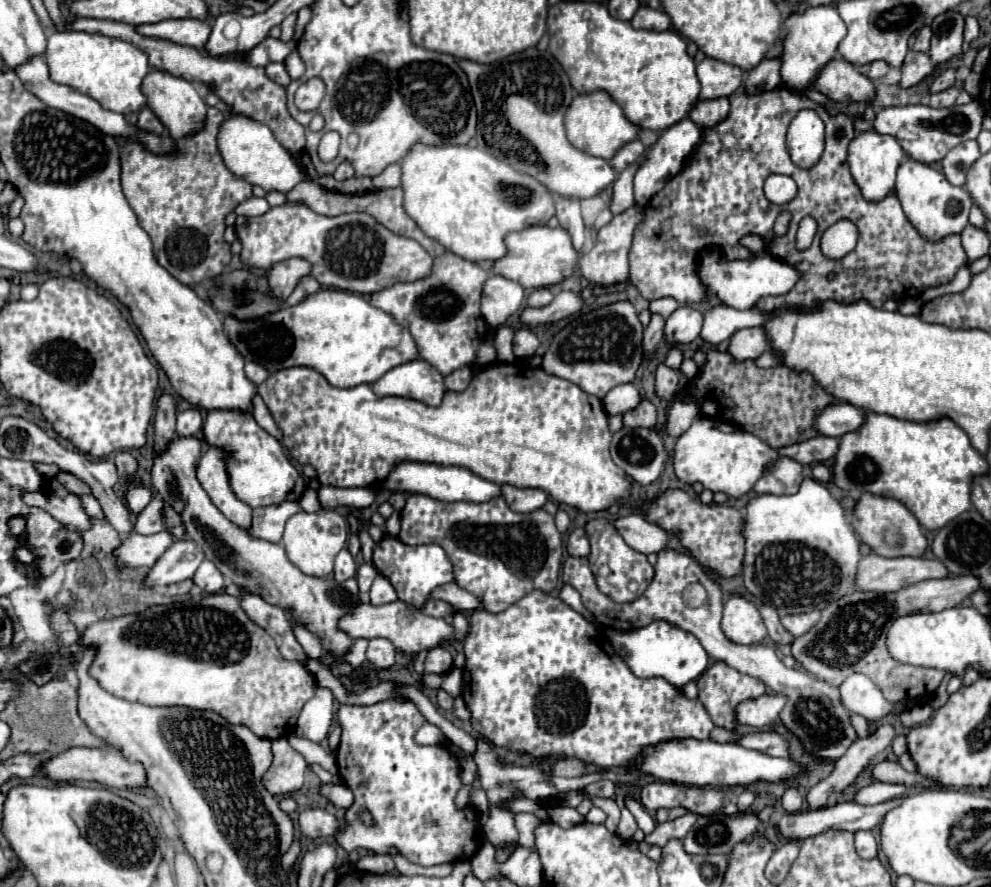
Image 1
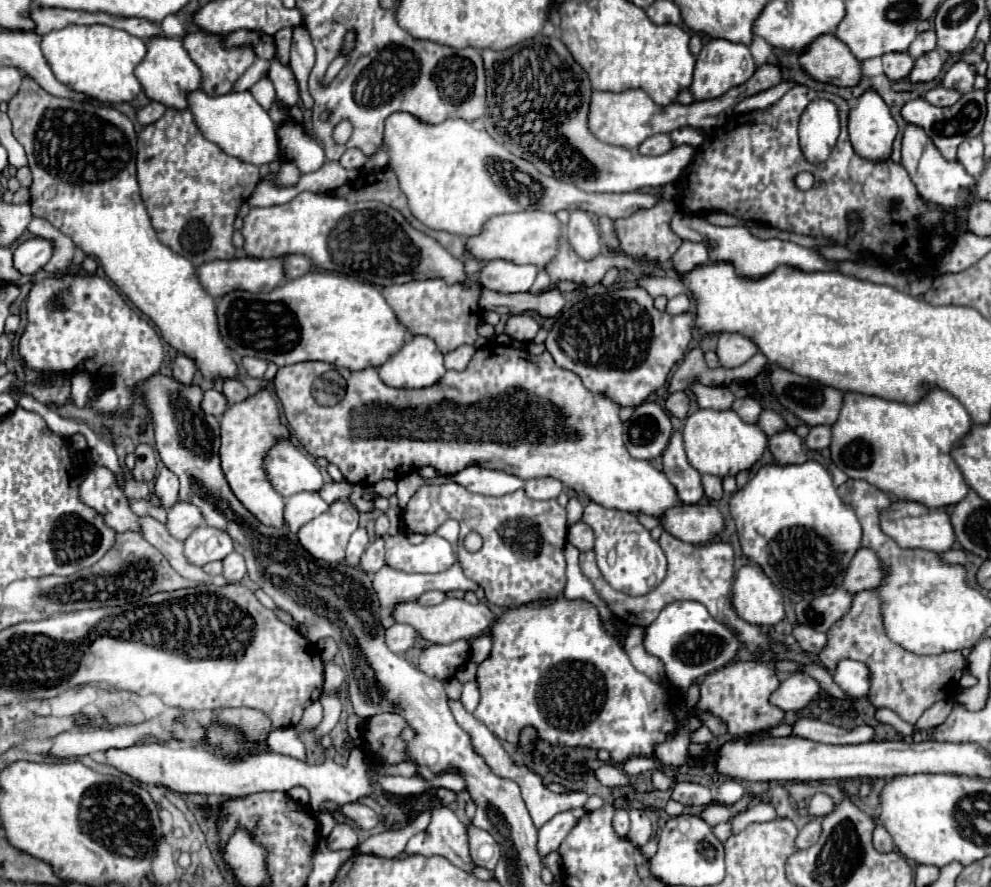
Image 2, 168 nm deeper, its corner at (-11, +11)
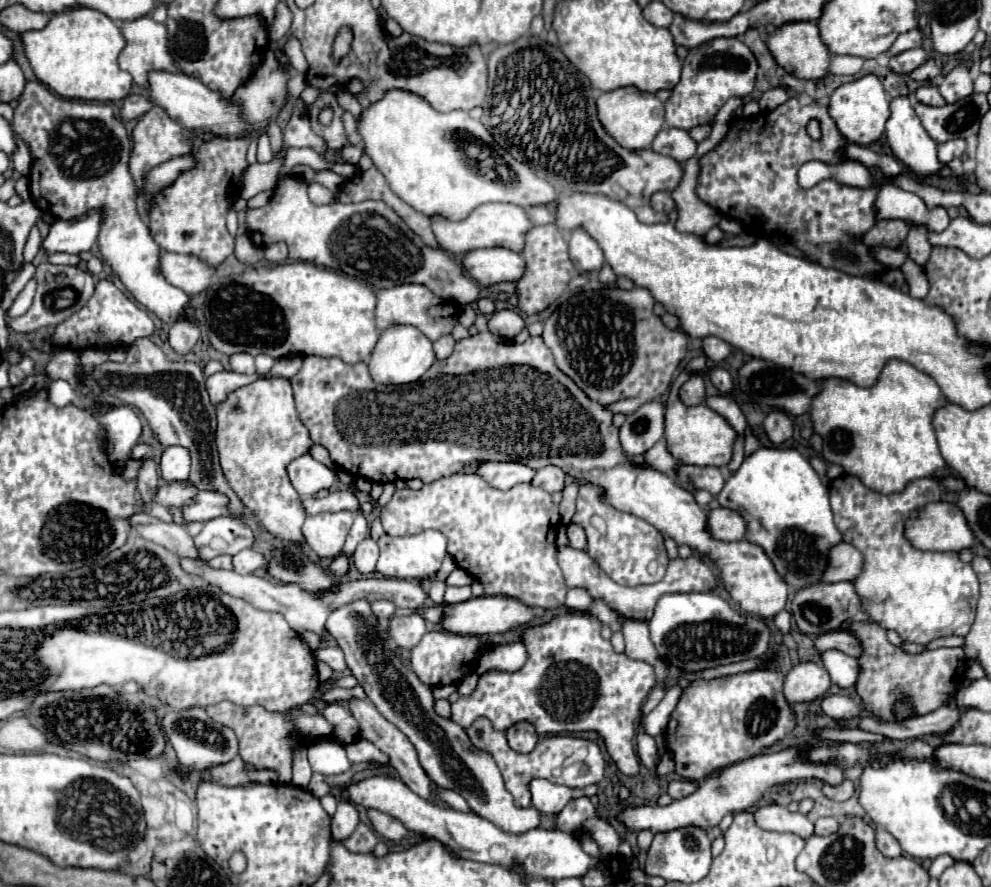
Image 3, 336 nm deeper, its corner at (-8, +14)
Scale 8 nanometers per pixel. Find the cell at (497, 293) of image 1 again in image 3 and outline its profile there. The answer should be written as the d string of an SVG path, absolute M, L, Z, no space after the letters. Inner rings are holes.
M472 249L468 251L460 263L464 265L464 271L468 277L472 277L480 285L490 285L490 283L500 283L500 281L518 281L524 273L524 259L520 253L512 253L510 249Z

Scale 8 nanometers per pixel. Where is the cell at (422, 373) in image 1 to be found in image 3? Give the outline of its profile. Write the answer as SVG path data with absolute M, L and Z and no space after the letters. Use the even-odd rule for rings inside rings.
M392 325L392 329L384 329L378 337L378 343L370 355L370 375L376 383L384 385L402 385L418 381L424 371L436 361L432 351L432 341L420 333L420 329L412 325Z

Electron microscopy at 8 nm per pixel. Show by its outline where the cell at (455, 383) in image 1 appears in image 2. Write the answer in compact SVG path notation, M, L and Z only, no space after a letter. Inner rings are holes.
M459 346L457 350L445 354L445 368L447 370L463 370L471 362L471 356L475 354L475 346Z

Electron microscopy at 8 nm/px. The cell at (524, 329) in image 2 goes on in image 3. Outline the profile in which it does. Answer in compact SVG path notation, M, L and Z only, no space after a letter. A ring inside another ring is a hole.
M504 309L504 311L496 311L490 319L488 319L488 329L492 335L496 337L506 337L512 339L520 333L520 329L524 327L524 319L520 313Z

